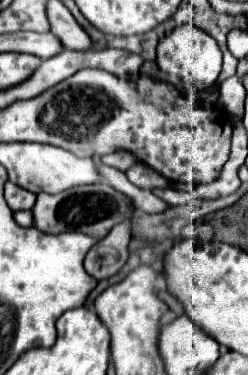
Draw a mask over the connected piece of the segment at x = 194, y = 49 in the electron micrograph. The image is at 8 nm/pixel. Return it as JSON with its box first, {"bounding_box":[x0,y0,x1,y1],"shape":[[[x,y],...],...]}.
{"bounding_box":[156,23,222,89],"shape":[[[184,23],[184,25],[178,25],[172,31],[168,31],[160,39],[156,53],[158,53],[156,63],[164,73],[174,75],[182,81],[188,81],[200,89],[214,85],[220,75],[220,69],[222,69],[222,51],[220,51],[216,39],[210,37],[206,31],[198,29],[194,23]]]}

